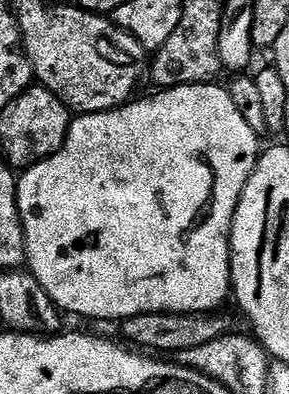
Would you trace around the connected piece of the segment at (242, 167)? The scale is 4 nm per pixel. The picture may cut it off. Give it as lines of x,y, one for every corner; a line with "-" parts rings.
206,84
203,86
176,86
170,90
161,90
157,92
154,98
145,98
142,102
138,100
130,101
128,104
117,107
116,110
108,110
107,112
99,112
98,114
82,114
74,117
69,123
69,130
65,134
65,142
61,147
49,158
37,162
34,166
28,167
24,171
25,175
17,178
17,208
21,217
23,226
23,236
25,237
25,262
30,274
35,276
35,280
39,280
39,284
47,292
47,296
51,296
51,300
57,306
57,309
66,315
78,314
81,318
98,318
101,322
120,323
131,316
139,316
147,312
159,312
160,314
207,314
217,312
222,309
221,305
231,298
231,268
229,267
229,233
233,227
233,217
235,216
235,208
241,199
243,188
247,184
247,180
251,176
251,172
257,167
257,159
259,157
259,149
257,150
258,131
251,128
251,124
247,124
247,120
243,120
243,112
239,112
239,108
235,108
235,102
231,100
229,91
221,84

